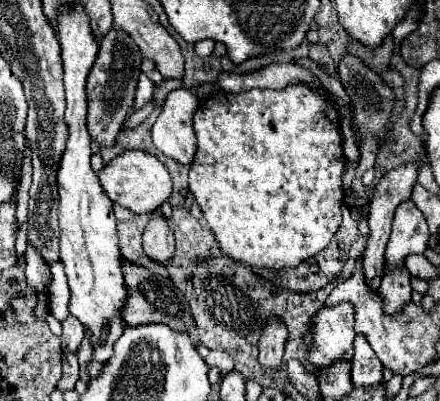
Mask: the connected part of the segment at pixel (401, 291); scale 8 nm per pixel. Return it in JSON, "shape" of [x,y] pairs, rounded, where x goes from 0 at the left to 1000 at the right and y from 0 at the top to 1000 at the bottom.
{"shape":[[[914,663],[914,668],[882,678],[868,693],[859,733],[864,733],[864,743],[873,743],[873,783],[900,783],[900,773],[918,753],[927,753],[932,733],[936,733],[927,673]]]}

